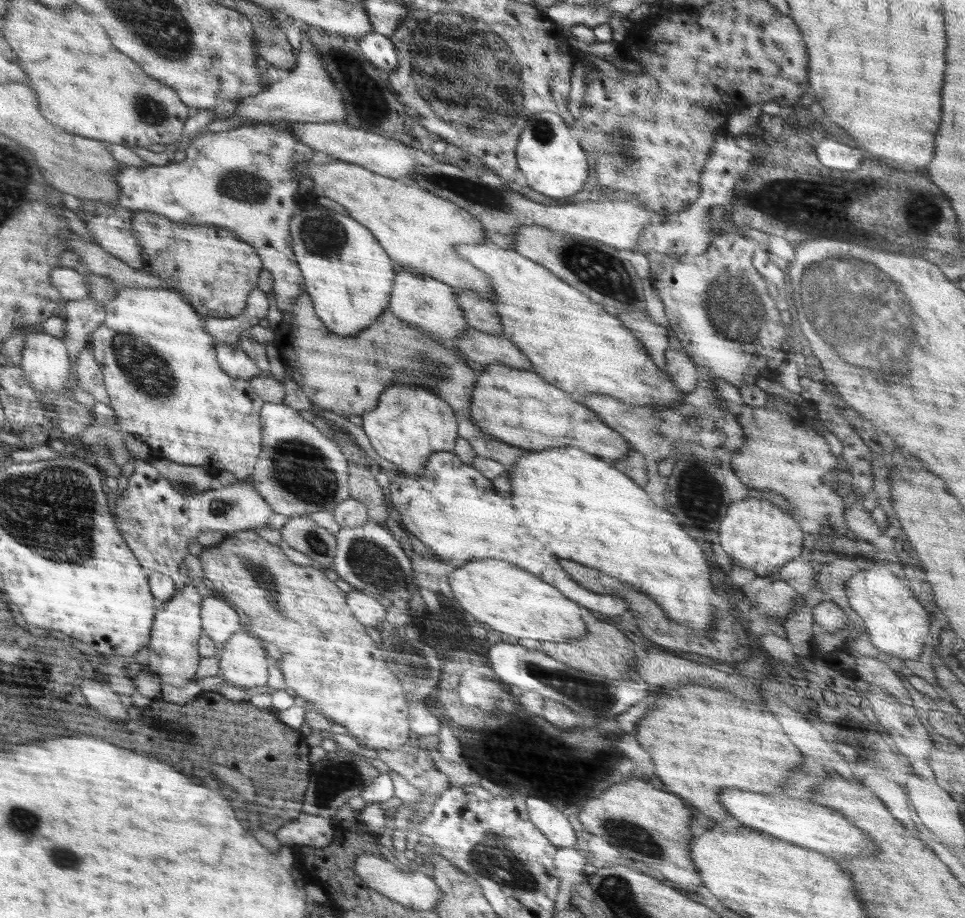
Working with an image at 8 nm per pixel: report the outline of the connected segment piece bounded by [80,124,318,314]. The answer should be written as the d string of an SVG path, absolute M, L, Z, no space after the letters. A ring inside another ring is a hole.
M255 124L240 126L228 131L202 133L193 139L186 151L186 159L179 163L169 162L164 166L148 164L144 168L126 166L118 170L116 178L121 186L118 203L108 205L104 201L82 200L84 215L80 218L86 224L87 230L90 230L94 238L93 242L128 266L140 270L144 266L143 254L133 235L131 225L131 220L136 213L150 211L164 215L177 223L226 227L240 240L251 244L259 254L263 268L272 273L272 291L276 294L277 306L283 314L291 307L296 297L307 290L293 253L293 238L289 224L290 219L306 206L306 202L310 202L310 205L318 202L318 199L311 197L311 194L308 200L297 198L300 178L298 174L295 174L295 166L298 163L310 161L316 150L300 142L288 129L274 125Z

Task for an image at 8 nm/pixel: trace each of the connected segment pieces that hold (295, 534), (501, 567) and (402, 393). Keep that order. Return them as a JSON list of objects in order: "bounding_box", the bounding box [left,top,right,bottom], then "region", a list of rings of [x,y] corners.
[{"bounding_box":[278,516,337,568],"region":[[[290,516],[278,529],[290,548],[310,557],[318,568],[332,568],[337,552],[336,538],[313,522],[310,516]]]},{"bounding_box":[447,560,587,643],"region":[[[474,560],[456,567],[447,576],[448,585],[454,596],[454,600],[466,611],[472,614],[476,620],[490,628],[490,632],[510,634],[514,638],[533,638],[538,641],[554,641],[561,643],[567,640],[582,638],[587,633],[587,624],[580,615],[580,605],[569,600],[562,592],[552,587],[540,578],[532,576],[530,572],[516,568],[514,564],[502,562],[502,560]]]},{"bounding_box":[361,372,459,478],"region":[[[397,372],[393,383],[382,391],[378,404],[372,410],[363,412],[361,417],[362,428],[374,450],[382,458],[398,466],[399,471],[408,473],[412,478],[416,478],[419,472],[423,471],[424,463],[427,463],[432,453],[436,451],[452,452],[456,439],[459,437],[458,422],[451,406],[427,388],[411,383],[409,376],[401,372]]]}]

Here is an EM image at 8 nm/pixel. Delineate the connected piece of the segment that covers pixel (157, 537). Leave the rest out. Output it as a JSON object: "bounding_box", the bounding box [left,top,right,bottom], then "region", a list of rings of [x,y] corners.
{"bounding_box":[113,459,276,580],"region":[[[135,459],[133,474],[127,479],[128,489],[122,494],[115,493],[118,498],[113,509],[115,525],[148,572],[159,572],[174,580],[180,576],[180,563],[188,554],[189,544],[196,542],[200,532],[249,531],[267,526],[270,518],[276,516],[248,481],[237,481],[219,490],[208,489],[202,494],[180,494],[151,463],[138,459]]]}

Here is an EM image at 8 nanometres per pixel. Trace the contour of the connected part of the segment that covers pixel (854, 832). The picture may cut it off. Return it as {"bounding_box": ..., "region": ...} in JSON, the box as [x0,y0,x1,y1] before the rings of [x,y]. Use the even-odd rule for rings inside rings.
{"bounding_box":[719,788,876,858],"region":[[[724,788],[724,792],[720,792],[719,802],[732,815],[732,818],[744,827],[768,833],[804,848],[812,848],[824,854],[834,854],[836,858],[860,856],[860,854],[864,856],[864,854],[876,852],[876,846],[868,838],[868,834],[854,828],[842,814],[814,802],[802,802],[802,800],[776,796],[776,794],[744,792],[736,788]]]}

